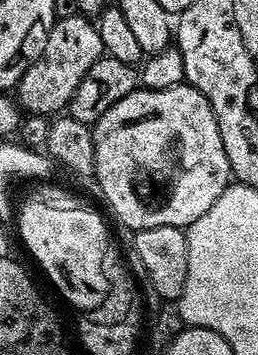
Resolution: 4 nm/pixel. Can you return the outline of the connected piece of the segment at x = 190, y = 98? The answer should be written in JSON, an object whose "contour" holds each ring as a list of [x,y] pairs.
{"contour":[[[186,82],[169,86],[167,89],[149,89],[144,86],[136,86],[132,92],[125,94],[117,102],[113,102],[113,106],[101,114],[99,120],[95,121],[93,125],[93,131],[95,133],[94,179],[99,179],[99,188],[103,191],[103,196],[107,199],[112,214],[125,227],[131,228],[132,233],[149,230],[153,226],[173,226],[186,230],[191,227],[193,222],[197,222],[197,218],[201,218],[201,214],[205,214],[205,210],[209,210],[209,206],[213,206],[213,202],[217,202],[217,198],[221,198],[221,194],[228,184],[232,183],[229,154],[225,154],[225,146],[221,140],[217,118],[213,114],[213,106],[209,106],[205,94],[201,94],[193,85]]]}

